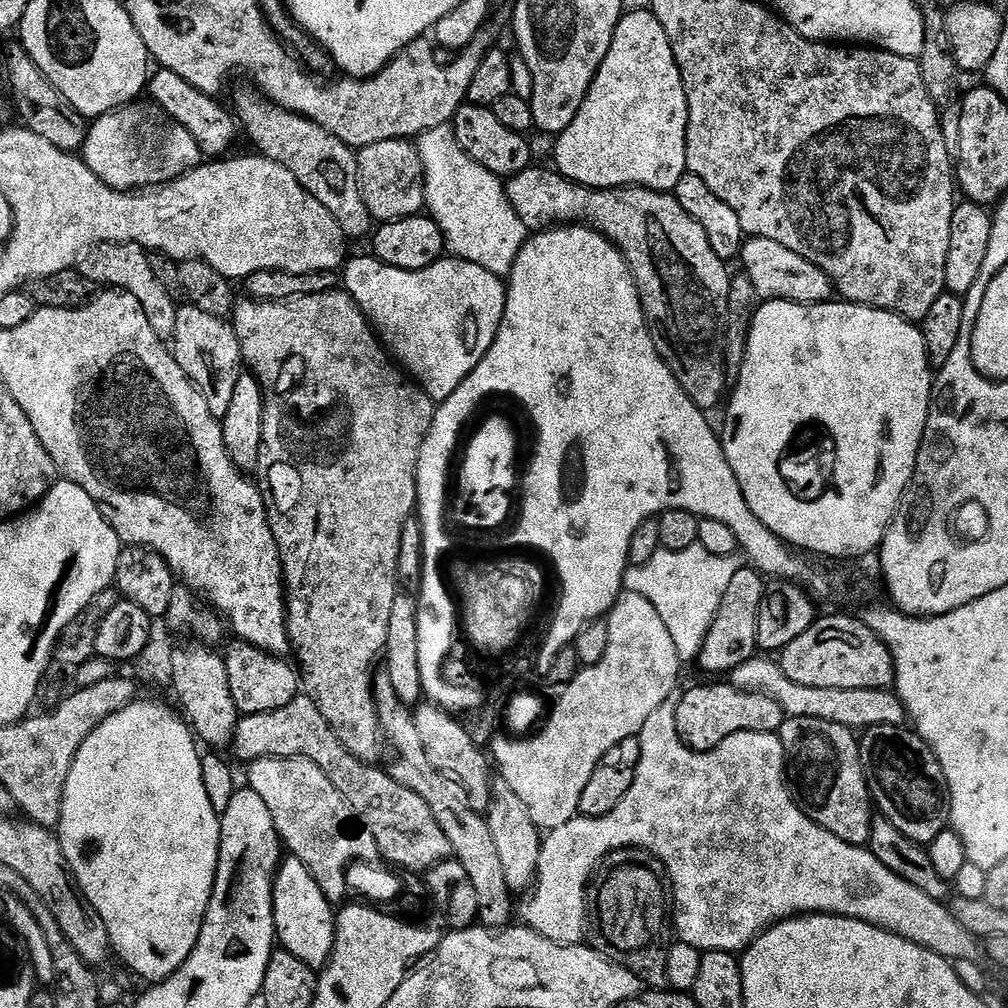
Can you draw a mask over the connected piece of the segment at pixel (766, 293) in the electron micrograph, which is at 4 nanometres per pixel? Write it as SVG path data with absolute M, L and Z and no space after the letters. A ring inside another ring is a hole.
M756 237L747 239L741 248L740 262L744 264L744 274L754 283L759 299L789 300L795 304L823 304L833 299L834 289L828 281L828 275L802 258L802 254L786 250L786 246L781 246L779 242Z

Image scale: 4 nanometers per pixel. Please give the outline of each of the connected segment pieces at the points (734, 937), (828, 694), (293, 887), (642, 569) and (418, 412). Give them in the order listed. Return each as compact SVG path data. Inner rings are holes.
M674 691L650 718L646 718L646 726L642 726L639 734L639 742L642 746L642 758L638 758L638 770L634 774L634 786L626 790L626 798L610 810L602 818L590 818L589 816L577 815L576 819L566 822L566 826L558 826L551 829L543 837L540 845L540 857L538 858L538 870L536 871L536 883L532 885L527 893L528 900L519 901L518 916L520 916L527 927L532 928L538 934L550 938L550 942L559 944L579 944L585 939L586 925L589 923L588 914L588 885L592 883L593 876L605 858L611 852L616 852L619 848L641 848L644 852L656 856L663 862L664 868L668 872L668 879L672 886L672 902L674 905L674 932L681 945L696 949L697 953L706 952L731 952L733 954L743 953L744 949L766 929L774 924L779 924L781 920L790 920L797 914L827 914L829 916L849 916L852 920L861 920L867 924L872 924L875 928L886 930L890 934L898 934L906 938L906 942L914 942L914 946L922 946L934 954L938 954L943 960L949 962L956 959L970 959L979 961L982 956L982 944L977 937L970 935L966 930L962 930L958 920L954 918L952 912L943 903L923 890L918 890L915 886L910 886L910 882L905 882L903 878L898 878L894 870L886 870L878 858L869 852L867 847L858 844L847 844L842 842L842 838L834 838L826 830L822 830L792 800L792 790L788 786L786 779L786 769L784 766L784 743L779 735L774 732L739 732L730 738L726 738L718 747L711 748L709 752L694 752L687 748L678 738L678 726L676 725L676 711L681 693Z
M757 654L751 660L742 662L730 674L730 682L743 692L766 694L782 706L785 717L822 718L826 722L838 722L853 730L863 730L874 726L901 726L905 723L906 713L895 691L887 688L870 690L826 690L826 686L798 686L790 682L775 659Z
M288 854L281 859L280 869L272 880L274 890L274 926L279 947L294 954L298 962L306 962L313 970L323 970L332 957L336 941L336 912L333 901L322 894L310 870L296 856Z
M700 544L690 546L690 550L661 548L654 558L650 558L650 562L629 567L624 574L624 588L634 594L642 594L642 598L646 598L646 602L658 610L681 662L695 661L718 614L718 606L722 606L722 598L741 566L739 555L710 554L710 550L702 550Z
M333 290L322 294L299 296L293 300L244 298L237 303L230 317L230 323L236 330L240 354L247 371L256 377L260 389L264 391L264 425L262 426L258 487L264 496L264 505L268 511L268 525L276 539L280 560L284 564L288 638L294 656L296 652L295 663L298 665L302 688L314 702L314 706L318 706L322 718L326 718L338 742L342 742L342 746L346 746L346 750L350 750L350 754L354 754L354 758L358 758L364 764L376 764L379 761L380 744L382 748L382 733L372 693L372 677L384 655L386 633L390 627L390 613L394 606L394 598L398 595L396 579L400 576L400 551L404 548L404 527L407 526L411 516L413 519L418 508L416 503L418 458L422 454L426 434L430 434L430 426L436 417L438 404L425 394L419 384L409 382L405 373L393 363L372 325L362 314L358 302L354 302L349 292Z

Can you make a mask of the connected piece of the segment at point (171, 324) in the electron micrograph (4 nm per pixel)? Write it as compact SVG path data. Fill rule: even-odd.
M100 244L84 253L79 261L78 270L94 286L107 286L112 290L129 292L142 302L142 310L146 310L146 318L150 318L150 326L154 326L154 334L165 342L171 341L176 335L178 322L178 304L166 289L154 270L150 270L149 253L136 244Z

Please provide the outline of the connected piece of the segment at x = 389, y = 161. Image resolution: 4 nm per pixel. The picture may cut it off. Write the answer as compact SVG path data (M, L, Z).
M387 139L357 151L360 188L373 221L388 223L419 215L425 207L424 167L419 147L409 139Z

